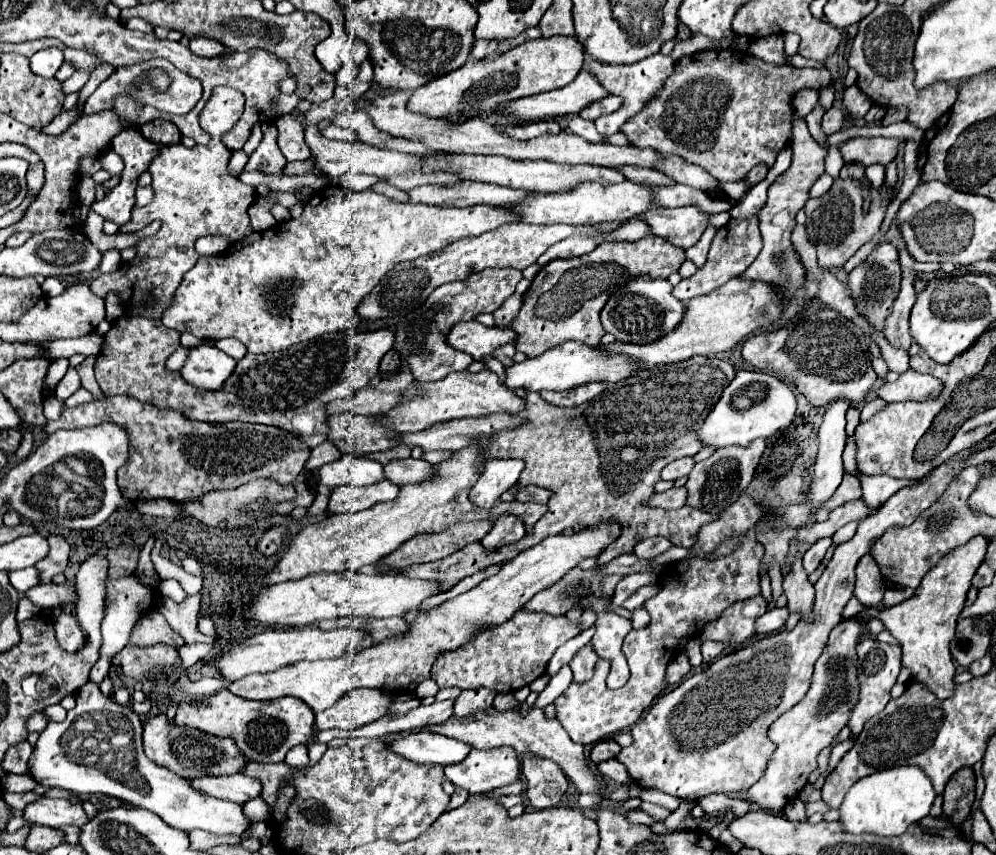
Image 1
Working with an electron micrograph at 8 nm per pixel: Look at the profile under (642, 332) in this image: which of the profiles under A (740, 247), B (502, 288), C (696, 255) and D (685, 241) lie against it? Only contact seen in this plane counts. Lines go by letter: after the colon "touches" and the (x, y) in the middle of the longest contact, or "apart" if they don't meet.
A: touches (676, 297)
B: apart
C: apart
D: apart

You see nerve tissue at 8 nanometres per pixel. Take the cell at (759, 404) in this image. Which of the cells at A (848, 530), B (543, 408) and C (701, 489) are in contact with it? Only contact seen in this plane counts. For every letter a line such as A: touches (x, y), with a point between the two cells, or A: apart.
A: apart
B: touches (711, 409)
C: touches (741, 445)

